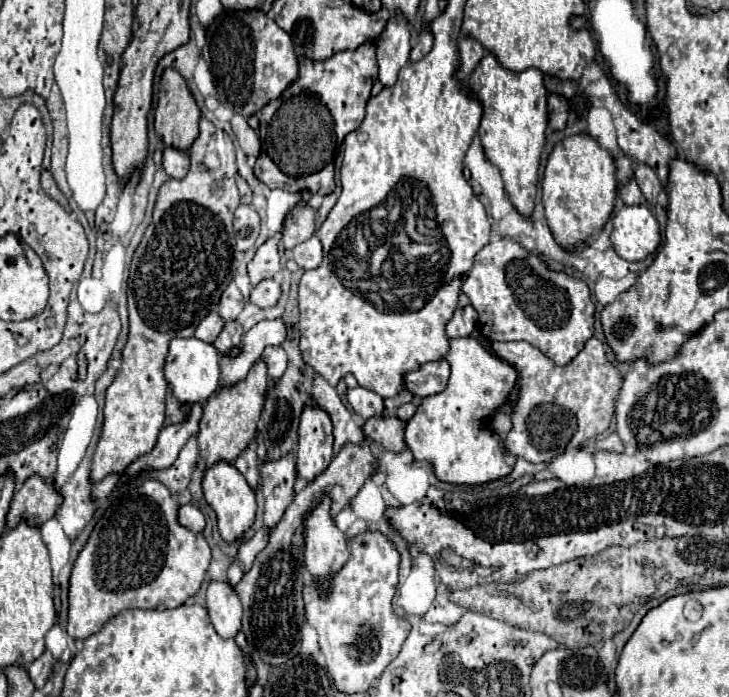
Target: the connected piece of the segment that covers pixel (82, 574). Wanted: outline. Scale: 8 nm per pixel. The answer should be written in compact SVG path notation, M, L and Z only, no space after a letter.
M145 481L139 489L135 489L133 493L123 493L121 497L117 497L111 507L105 511L105 515L101 517L101 521L95 525L85 549L79 553L77 561L75 561L75 567L73 567L73 573L71 573L71 587L69 587L69 623L67 623L67 633L73 637L73 639L87 639L89 635L97 633L103 629L103 625L115 617L117 613L125 611L125 609L131 609L131 607L137 607L137 609L175 609L179 605L183 605L189 597L193 597L205 575L207 575L207 567L209 567L209 561L211 561L211 549L205 541L205 537L201 533L193 533L189 531L187 527L181 527L177 523L177 509L179 509L179 503L171 497L171 493L167 491L167 487L163 487L159 481Z

